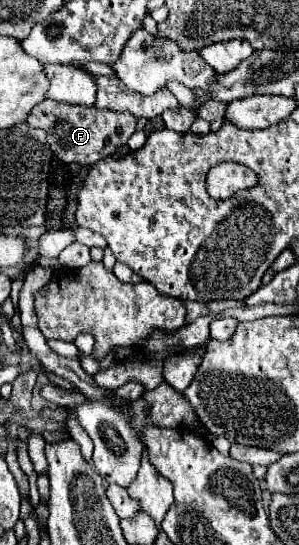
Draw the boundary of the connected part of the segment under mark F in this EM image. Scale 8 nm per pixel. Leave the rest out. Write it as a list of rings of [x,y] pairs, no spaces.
[[[44,99],[38,103],[30,113],[26,123],[30,127],[44,129],[46,143],[50,145],[50,151],[54,157],[62,163],[80,163],[80,165],[94,165],[98,159],[112,155],[118,147],[126,145],[128,137],[136,131],[138,119],[132,113],[118,113],[118,111],[108,111],[108,109],[96,109],[96,107],[86,107],[86,105],[66,105],[58,101]]]

